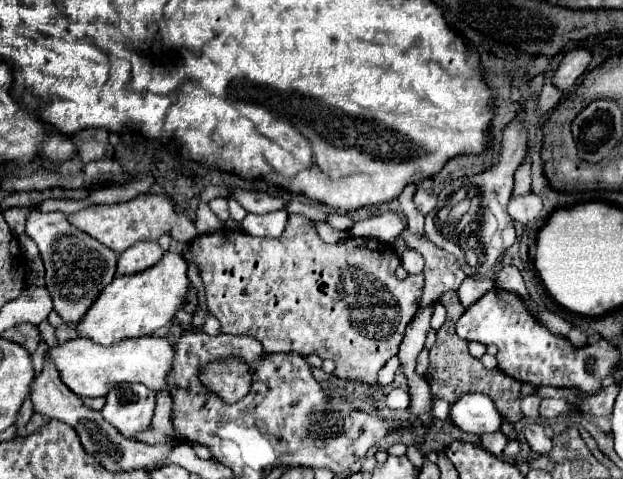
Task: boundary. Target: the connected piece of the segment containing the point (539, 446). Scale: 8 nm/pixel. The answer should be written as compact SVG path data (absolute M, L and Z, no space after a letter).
M530 424L524 432L530 448L538 454L548 454L552 448L552 440L548 436L548 430L542 424Z

